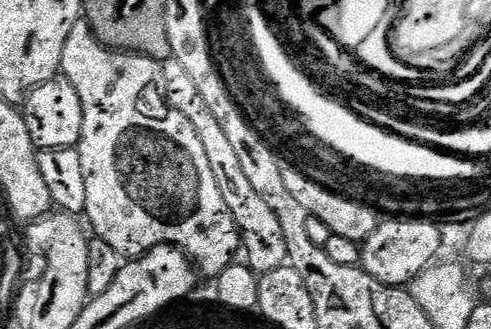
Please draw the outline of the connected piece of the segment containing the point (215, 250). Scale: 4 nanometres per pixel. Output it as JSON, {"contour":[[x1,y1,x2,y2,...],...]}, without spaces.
{"contour":[[84,20,78,22,76,28,71,32,63,52,60,73,67,80,71,80,71,84,75,84,75,92,79,92,79,100,83,100,83,132,81,140,75,148,79,152,79,160,83,160,83,177,87,184,87,204,84,217,89,218,90,227,88,226,88,229,90,231,93,229,92,233,96,237,107,240,107,244,111,244,111,248,115,248,115,252,119,252,122,259,130,260,142,257,149,249,159,245,175,246,188,255,192,265,202,275,205,273,209,280,216,280,227,267,234,265,233,253,242,249,241,230,235,224,227,204,223,201,223,192,219,192,219,184,215,184,215,172,211,172,207,152,203,148,203,143,199,141,199,132,191,124,191,120,187,120,187,116,183,116,183,112,169,107,169,101,165,98,165,81,161,68,162,63,144,58,142,54,127,54,110,50,93,35,92,28]]}

